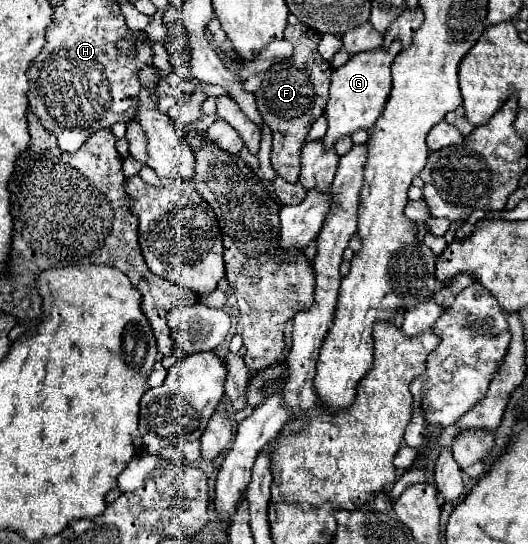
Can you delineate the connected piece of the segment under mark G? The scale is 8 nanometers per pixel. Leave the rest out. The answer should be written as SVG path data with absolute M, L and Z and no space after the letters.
M395 39L389 47L357 53L345 65L333 69L329 101L325 109L329 121L329 129L323 137L325 147L333 147L341 135L351 135L357 129L371 129L375 125L391 93L391 63L399 51L401 51L401 41Z

